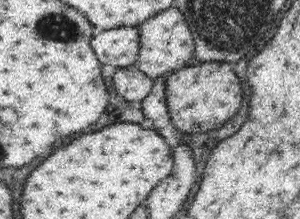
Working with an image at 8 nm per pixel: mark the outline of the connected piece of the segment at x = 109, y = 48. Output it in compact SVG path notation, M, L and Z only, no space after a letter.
M131 26L106 30L92 40L92 48L102 64L118 69L132 66L139 59L140 31Z

